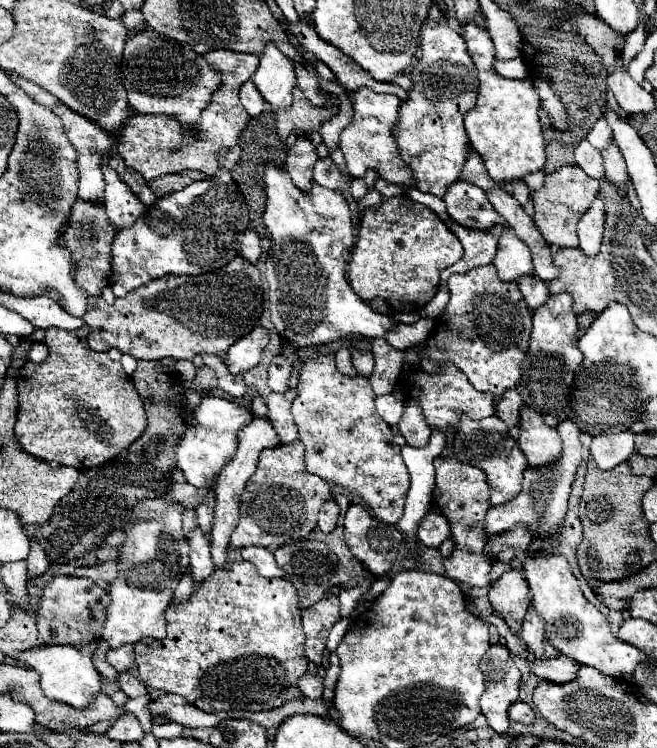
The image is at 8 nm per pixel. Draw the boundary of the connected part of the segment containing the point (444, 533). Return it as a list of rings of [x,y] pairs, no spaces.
[[[428,511],[416,529],[416,537],[426,547],[438,547],[442,541],[450,537],[450,525],[442,513]]]

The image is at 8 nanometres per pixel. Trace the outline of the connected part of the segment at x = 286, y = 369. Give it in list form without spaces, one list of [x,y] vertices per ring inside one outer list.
[[[278,355],[278,357],[272,361],[270,369],[268,369],[268,385],[270,385],[270,389],[276,391],[276,393],[288,391],[290,373],[292,373],[292,363],[290,363],[286,357]]]

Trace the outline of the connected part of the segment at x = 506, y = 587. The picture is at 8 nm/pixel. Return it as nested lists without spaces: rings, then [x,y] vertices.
[[[518,569],[506,571],[496,583],[492,583],[488,591],[488,599],[492,607],[504,617],[512,633],[520,633],[520,623],[530,605],[528,585]]]

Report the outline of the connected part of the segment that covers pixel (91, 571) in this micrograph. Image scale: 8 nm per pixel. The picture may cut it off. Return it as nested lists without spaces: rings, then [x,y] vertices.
[[[104,561],[98,565],[90,565],[90,567],[78,567],[76,577],[90,577],[94,583],[98,583],[98,587],[108,589],[112,579],[116,579],[116,561]]]

